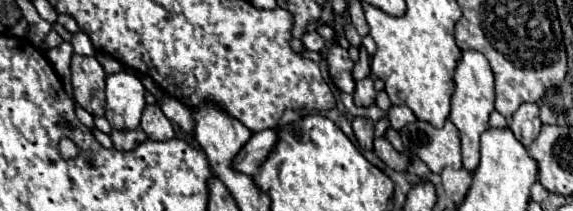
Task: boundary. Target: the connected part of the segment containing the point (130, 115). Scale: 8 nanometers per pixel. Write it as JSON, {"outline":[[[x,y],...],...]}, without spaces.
{"outline":[[[125,70],[107,76],[107,104],[105,104],[105,116],[109,122],[113,122],[115,116],[123,118],[125,128],[139,128],[141,112],[145,108],[145,86],[141,80]]]}

